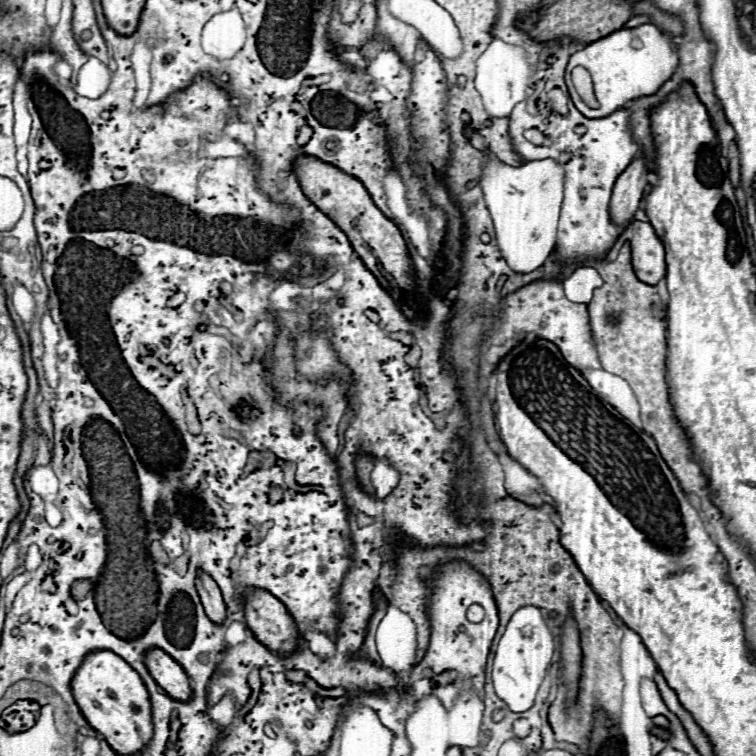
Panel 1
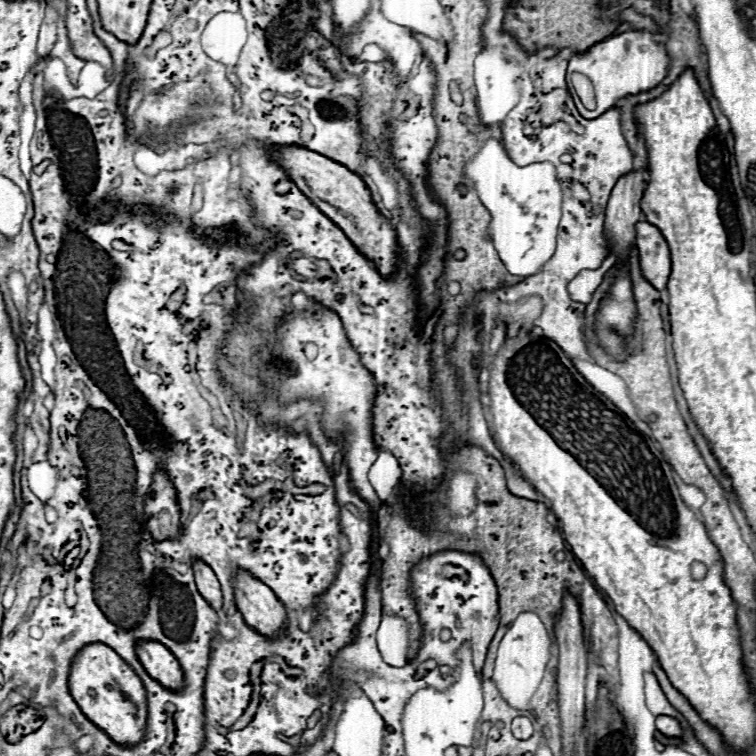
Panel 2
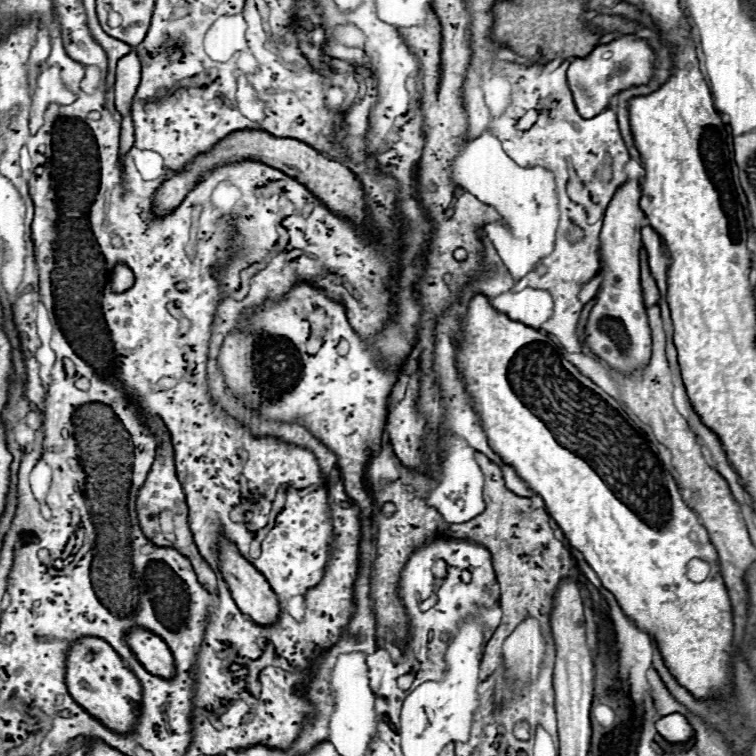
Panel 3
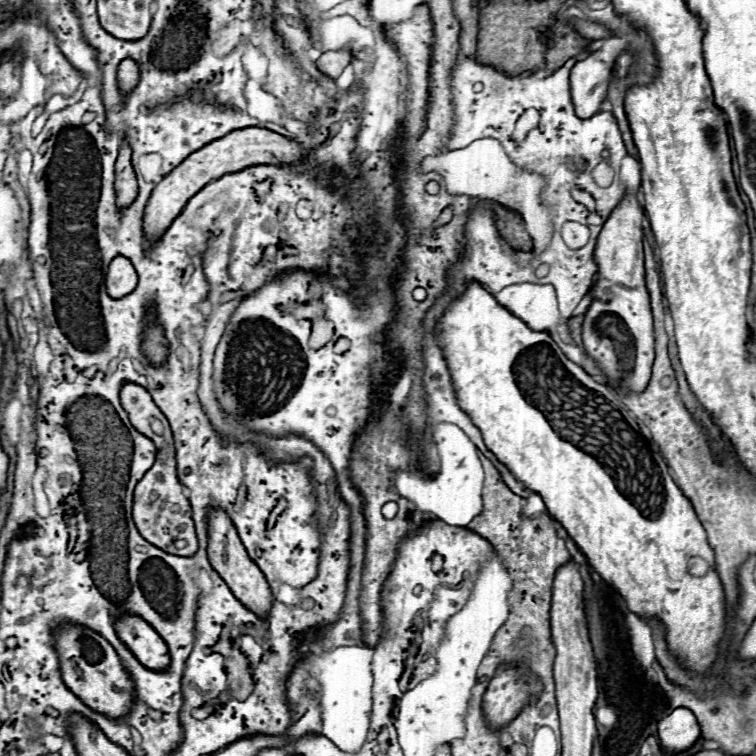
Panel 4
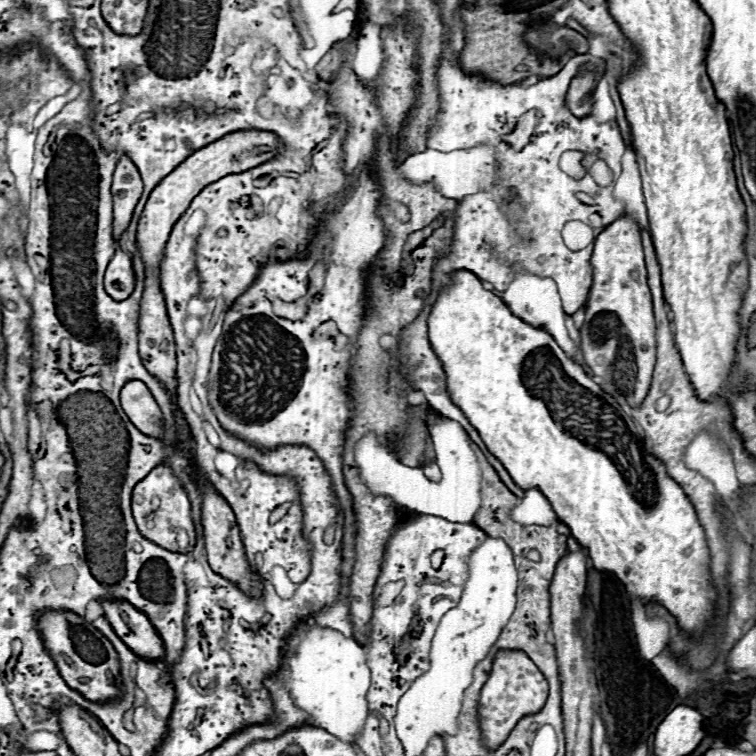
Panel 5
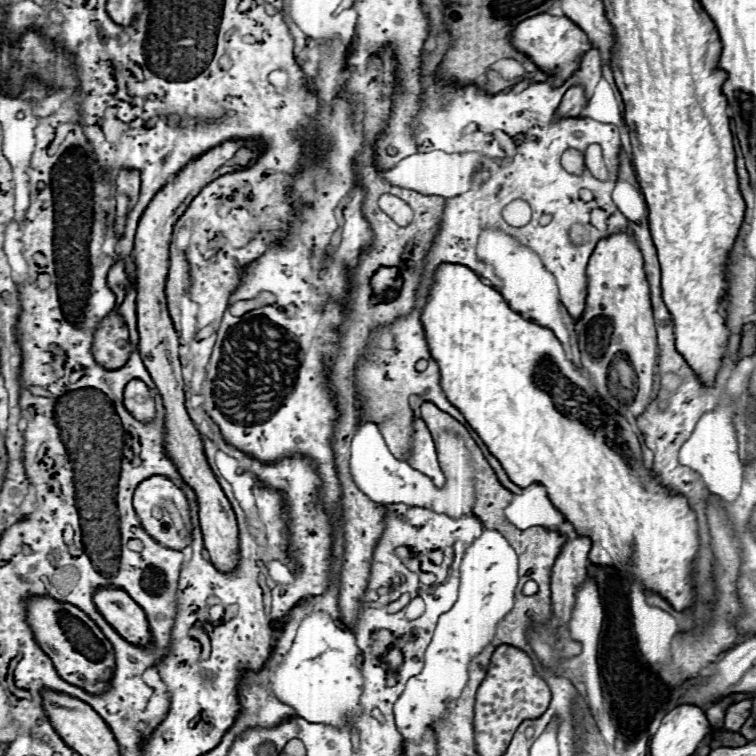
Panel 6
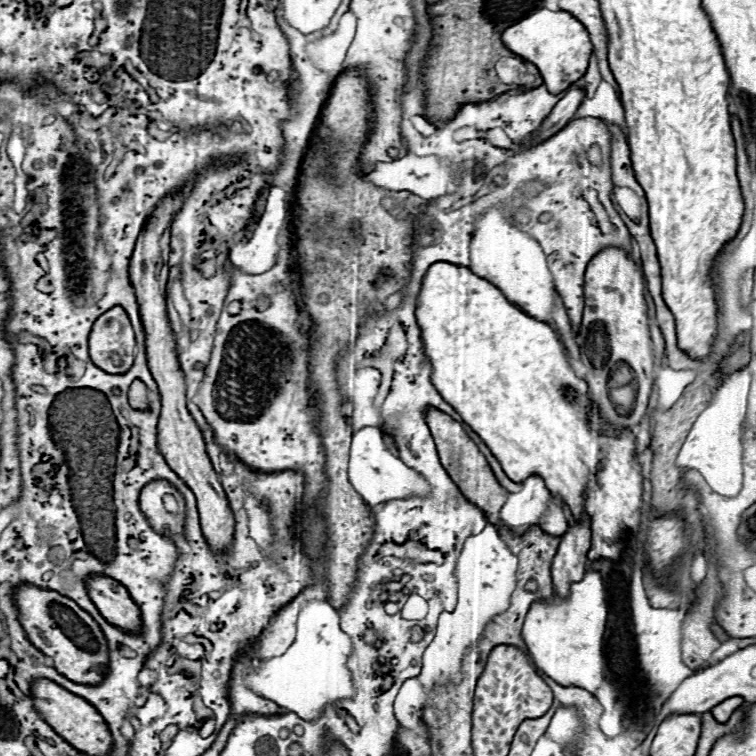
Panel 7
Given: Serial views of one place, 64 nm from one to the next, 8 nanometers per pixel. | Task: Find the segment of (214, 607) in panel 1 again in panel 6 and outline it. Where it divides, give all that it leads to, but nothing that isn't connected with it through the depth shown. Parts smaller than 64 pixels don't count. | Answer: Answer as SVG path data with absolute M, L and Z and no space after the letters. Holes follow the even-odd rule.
M152 476L152 478L144 480L144 482L136 488L136 492L134 492L134 508L136 508L136 514L138 514L138 518L140 518L142 526L144 526L144 530L146 530L150 536L154 536L158 542L162 542L162 544L166 544L166 546L170 546L170 548L174 548L174 550L182 550L184 546L188 546L188 544L192 542L190 534L182 536L182 528L180 528L180 524L178 524L178 522L182 522L184 528L190 532L190 524L188 524L188 512L190 512L190 510L188 510L188 502L186 502L186 498L184 498L184 492L182 492L170 478L166 478L166 476ZM166 500L172 500L172 502L176 504L180 520L176 520L176 518L166 510Z

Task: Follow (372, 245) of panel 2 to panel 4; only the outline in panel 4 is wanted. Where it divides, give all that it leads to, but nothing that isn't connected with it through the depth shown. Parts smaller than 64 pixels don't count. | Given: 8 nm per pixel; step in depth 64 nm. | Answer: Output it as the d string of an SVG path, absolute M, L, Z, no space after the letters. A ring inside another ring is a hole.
M242 128L242 130L234 130L210 144L206 144L204 148L196 150L194 154L190 154L180 166L176 166L170 174L166 174L162 178L162 182L156 184L156 188L152 190L152 196L148 200L146 212L144 212L144 224L142 230L148 238L148 242L158 242L158 238L162 238L162 234L168 230L170 222L184 210L186 202L200 192L208 182L230 174L230 172L240 172L248 166L258 166L258 164L294 164L304 156L304 148L280 134L274 134L272 130L266 128Z

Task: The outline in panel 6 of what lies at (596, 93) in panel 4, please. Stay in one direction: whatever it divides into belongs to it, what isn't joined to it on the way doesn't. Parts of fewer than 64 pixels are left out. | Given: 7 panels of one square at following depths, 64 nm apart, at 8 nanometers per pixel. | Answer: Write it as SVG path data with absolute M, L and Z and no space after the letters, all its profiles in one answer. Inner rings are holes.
M574 86L564 94L564 98L556 110L556 118L578 118L580 112L584 110L584 106L586 106L584 88Z

